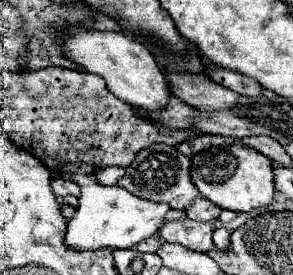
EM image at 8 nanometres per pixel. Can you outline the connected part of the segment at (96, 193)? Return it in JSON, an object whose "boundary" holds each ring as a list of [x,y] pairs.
{"boundary":[[[92,174],[68,176],[70,180],[80,182],[82,194],[78,202],[78,212],[68,222],[66,242],[72,250],[98,250],[98,248],[132,248],[134,244],[152,238],[158,234],[164,224],[164,216],[170,210],[164,202],[152,202],[138,196],[132,196],[120,186],[102,186],[94,180]]]}

